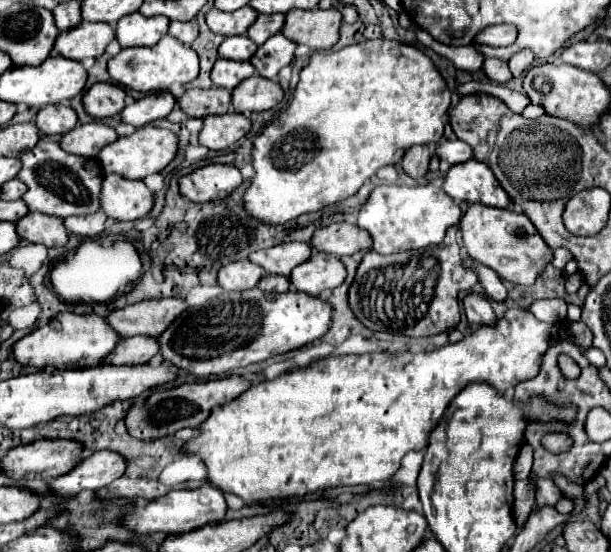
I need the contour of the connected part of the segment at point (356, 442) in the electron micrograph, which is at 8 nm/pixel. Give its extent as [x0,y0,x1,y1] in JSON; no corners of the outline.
[185,309,549,505]

